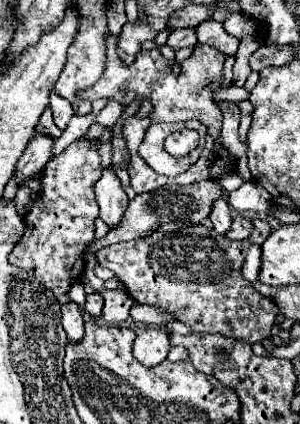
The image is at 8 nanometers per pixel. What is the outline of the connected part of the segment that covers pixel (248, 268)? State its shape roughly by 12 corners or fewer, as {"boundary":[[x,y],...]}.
{"boundary":[[259,246],[249,248],[241,268],[243,278],[259,282]]}

